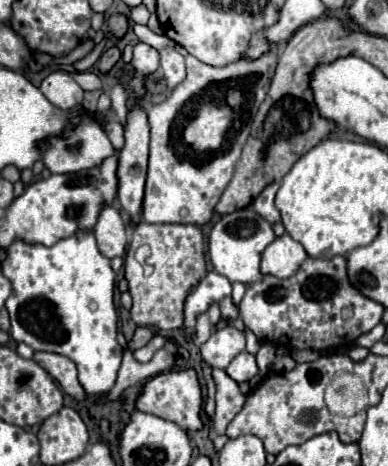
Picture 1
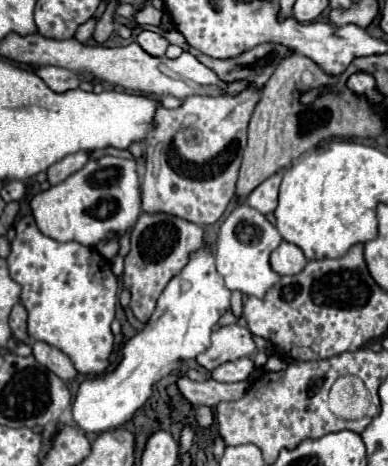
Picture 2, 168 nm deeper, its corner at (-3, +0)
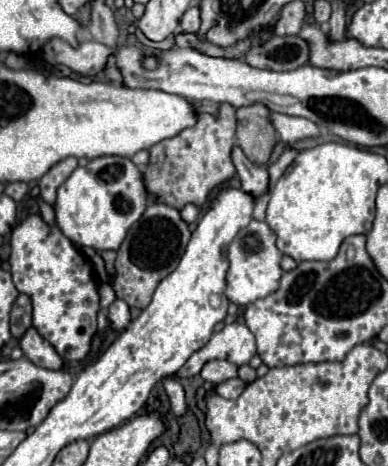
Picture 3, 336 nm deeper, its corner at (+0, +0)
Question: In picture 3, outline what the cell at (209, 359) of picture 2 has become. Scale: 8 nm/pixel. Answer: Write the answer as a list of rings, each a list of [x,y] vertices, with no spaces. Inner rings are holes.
[[[244,323],[226,325],[222,331],[214,333],[212,339],[198,349],[186,365],[178,371],[178,377],[192,377],[202,371],[202,367],[212,359],[226,359],[236,365],[248,363],[256,355],[256,341]]]

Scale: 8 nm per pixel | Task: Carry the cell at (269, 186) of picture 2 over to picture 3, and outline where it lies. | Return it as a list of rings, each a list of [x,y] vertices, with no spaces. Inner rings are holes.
[[[236,145],[236,149],[232,151],[232,159],[242,183],[242,191],[252,195],[254,199],[262,197],[264,193],[268,193],[270,187],[270,177],[268,177],[268,169],[264,167],[256,167],[254,163],[248,161],[248,157],[242,153],[242,149]]]

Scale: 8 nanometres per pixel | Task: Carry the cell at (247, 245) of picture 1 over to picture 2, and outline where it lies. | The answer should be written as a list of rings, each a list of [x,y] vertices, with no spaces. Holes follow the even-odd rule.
[[[239,205],[233,209],[233,213],[223,221],[219,235],[217,235],[217,249],[215,249],[215,261],[217,271],[225,279],[225,287],[231,291],[241,291],[243,295],[255,295],[263,297],[271,285],[275,285],[281,275],[277,275],[271,269],[269,255],[281,245],[279,231],[265,219],[263,213],[257,209],[251,209],[249,205]]]

